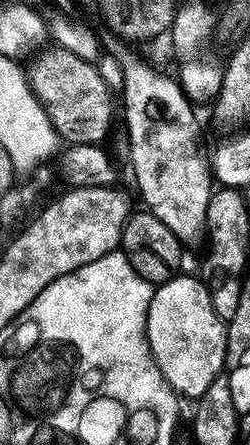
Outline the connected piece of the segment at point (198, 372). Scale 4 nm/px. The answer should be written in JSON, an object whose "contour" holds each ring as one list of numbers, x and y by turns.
{"contour":[[185,274,174,275,154,290,149,312,145,314,145,336,158,367,163,369,164,382,197,401,226,370,226,320,215,313,210,288]]}

